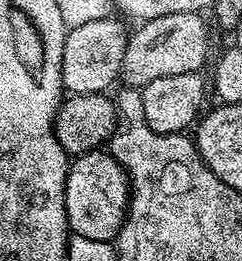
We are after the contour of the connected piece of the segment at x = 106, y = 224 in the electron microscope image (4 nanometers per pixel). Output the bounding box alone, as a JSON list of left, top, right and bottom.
[64,152,129,241]

